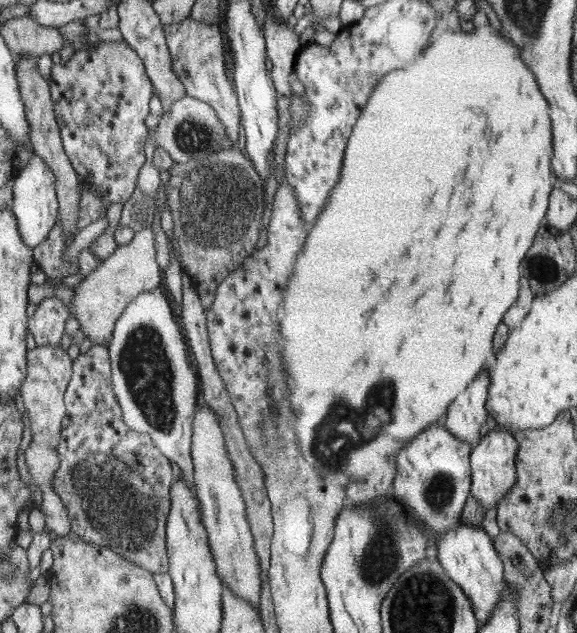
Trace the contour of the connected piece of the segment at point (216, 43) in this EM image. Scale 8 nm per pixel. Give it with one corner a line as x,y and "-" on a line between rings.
189,16
181,22
165,25
164,35
171,55
171,70
180,78
186,95
207,102
217,113
232,146
237,145
239,136
240,107
233,84
225,75
224,27
195,20

